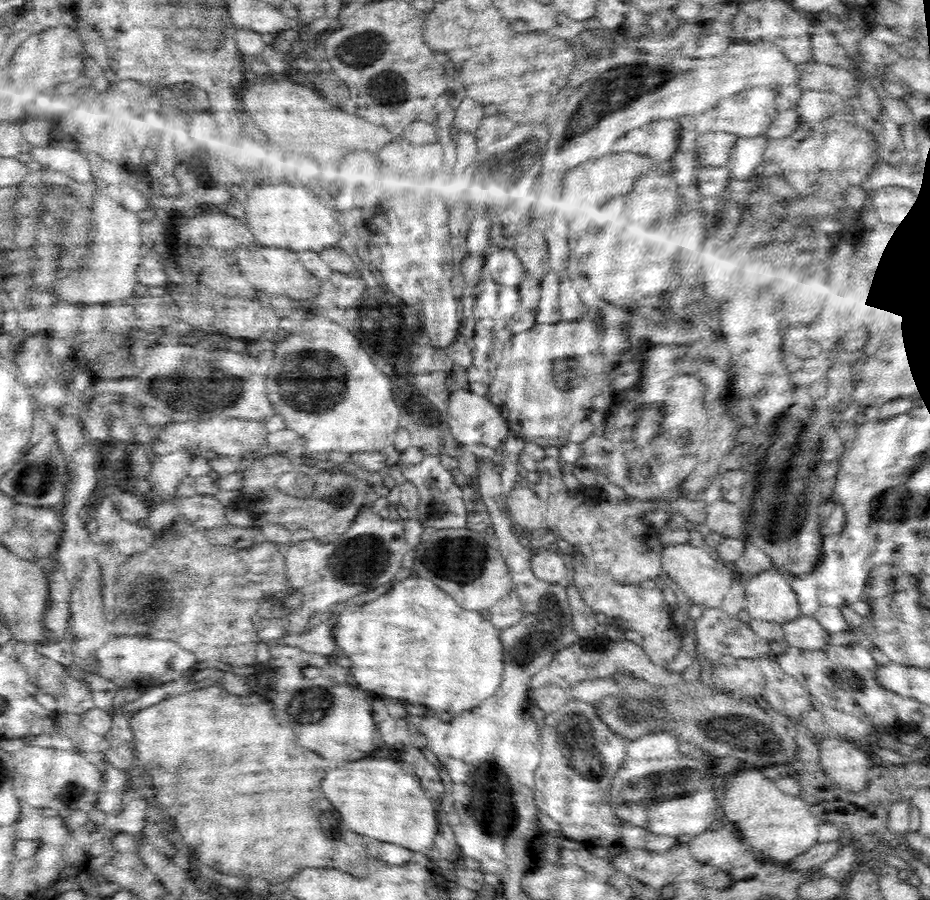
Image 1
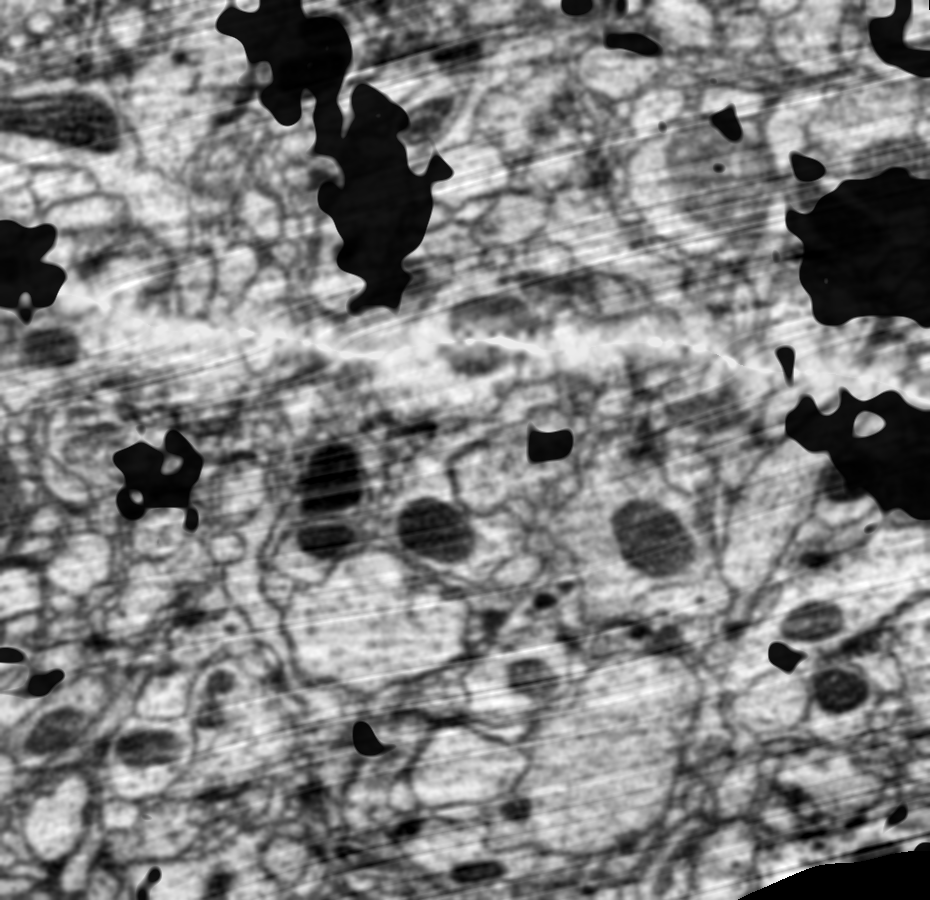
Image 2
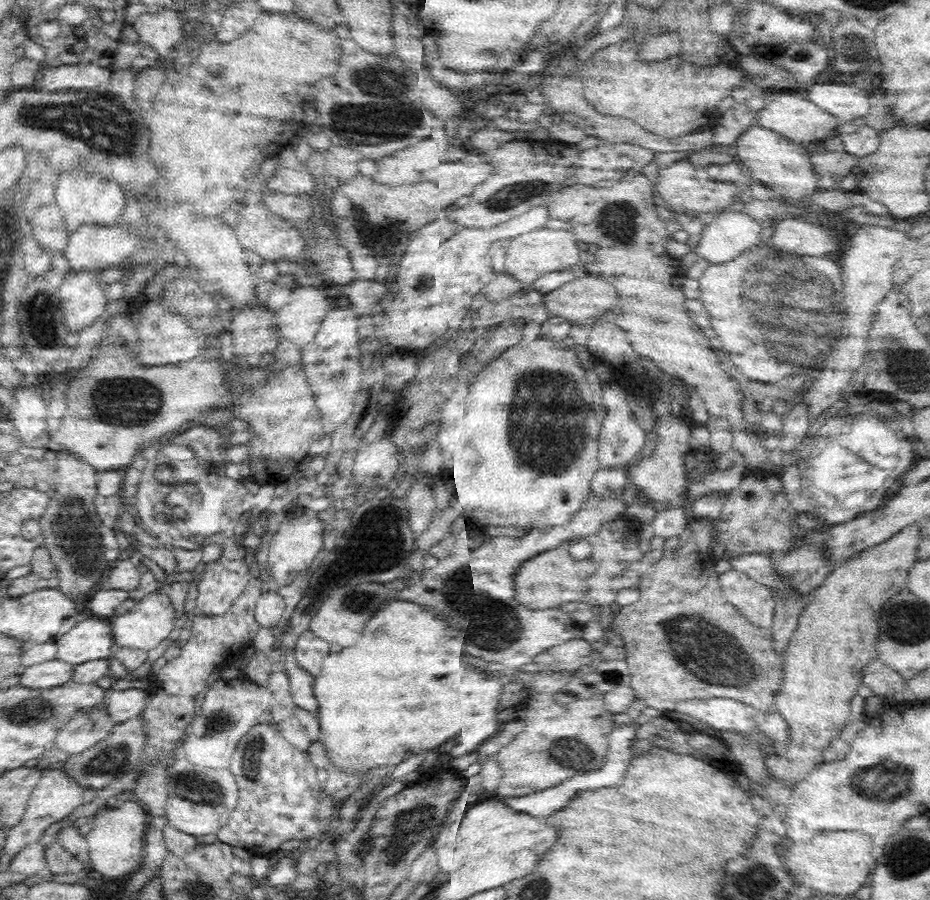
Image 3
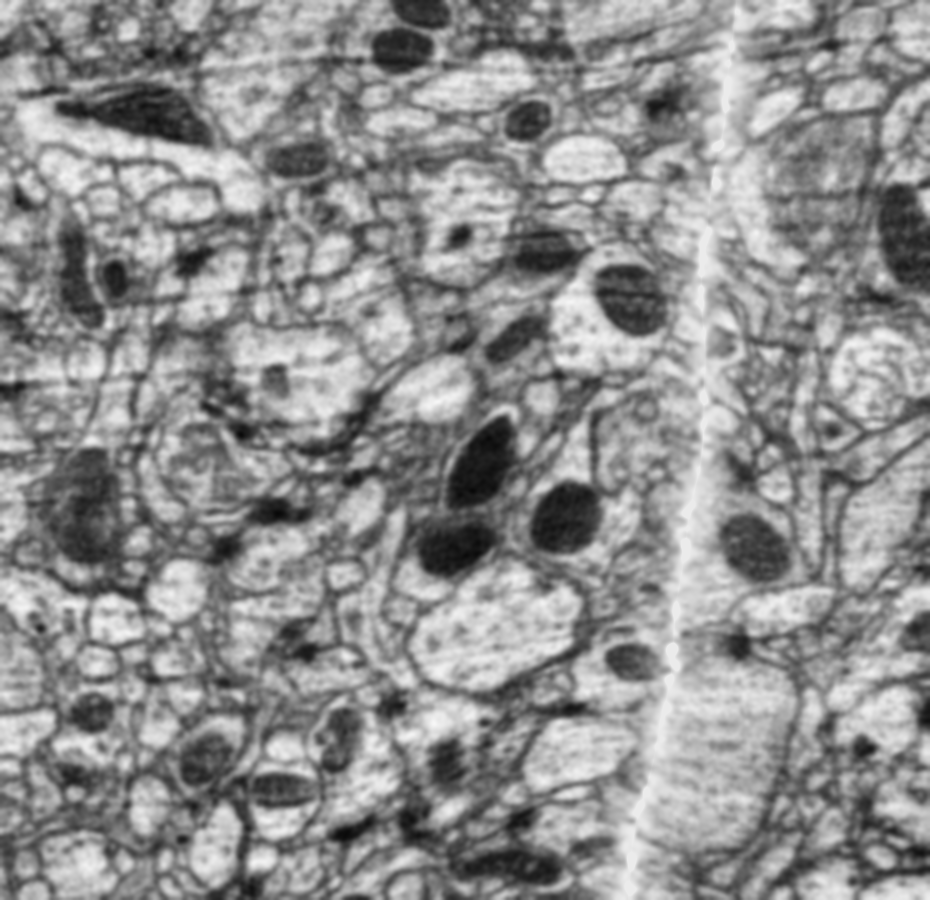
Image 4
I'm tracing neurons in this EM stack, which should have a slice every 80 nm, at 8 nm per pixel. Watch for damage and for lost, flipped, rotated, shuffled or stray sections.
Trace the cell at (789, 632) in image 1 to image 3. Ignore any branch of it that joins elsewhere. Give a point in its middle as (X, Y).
(51, 674)

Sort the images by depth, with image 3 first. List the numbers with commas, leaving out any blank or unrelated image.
3, 2, 4, 1

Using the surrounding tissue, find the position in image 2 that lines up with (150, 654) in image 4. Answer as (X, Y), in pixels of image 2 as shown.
(41, 622)

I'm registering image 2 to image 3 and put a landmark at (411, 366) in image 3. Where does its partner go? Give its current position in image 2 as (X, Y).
(344, 329)

